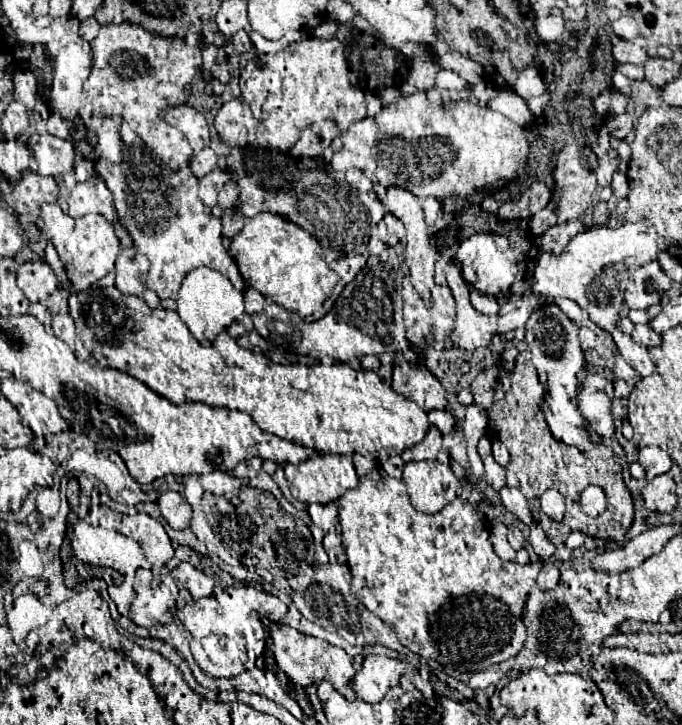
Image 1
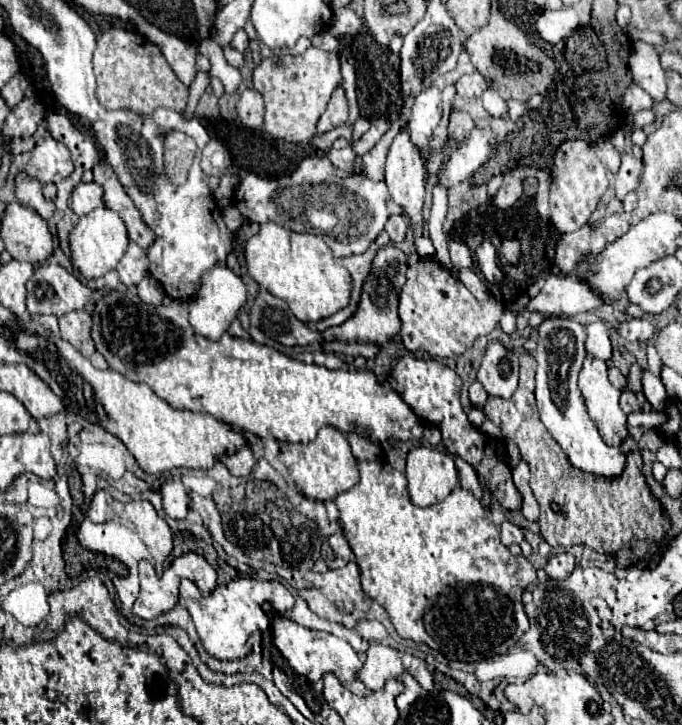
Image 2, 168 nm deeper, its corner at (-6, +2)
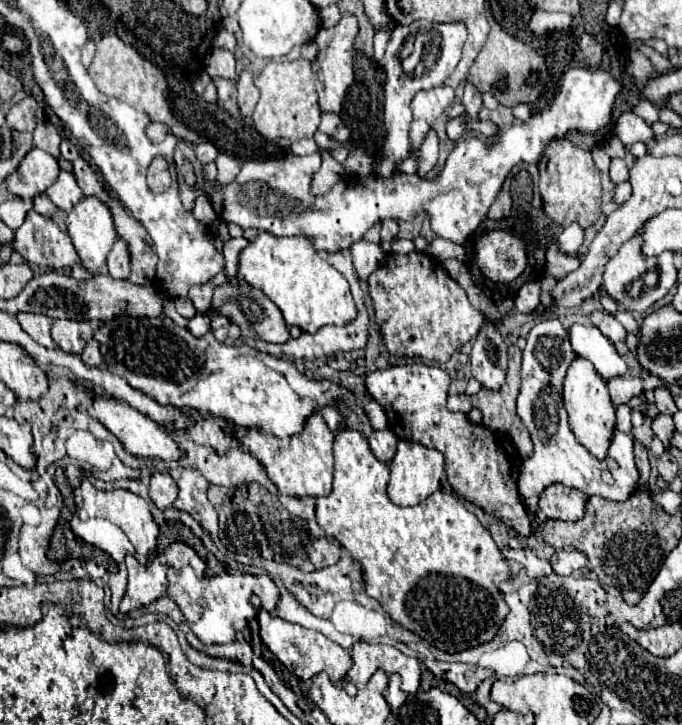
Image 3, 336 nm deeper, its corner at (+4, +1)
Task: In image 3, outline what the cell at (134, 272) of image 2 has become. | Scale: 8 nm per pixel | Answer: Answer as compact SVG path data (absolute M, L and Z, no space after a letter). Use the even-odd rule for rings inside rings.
M118 239L114 243L114 247L110 249L106 265L108 265L108 273L112 277L128 279L128 275L130 275L130 253L128 253L128 245L122 239Z

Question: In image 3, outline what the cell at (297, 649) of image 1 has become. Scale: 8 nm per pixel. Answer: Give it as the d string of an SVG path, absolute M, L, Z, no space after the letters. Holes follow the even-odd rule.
M264 609L258 611L258 623L263 643L268 645L268 649L276 655L278 661L282 661L296 677L300 677L304 681L312 679L320 671L326 671L330 681L334 685L340 685L342 679L346 677L348 669L352 667L350 653L346 649L342 649L338 643L324 637L322 633L318 633L318 631L306 629L306 627L290 623L290 621L284 621L284 619L280 619L280 617L264 611Z

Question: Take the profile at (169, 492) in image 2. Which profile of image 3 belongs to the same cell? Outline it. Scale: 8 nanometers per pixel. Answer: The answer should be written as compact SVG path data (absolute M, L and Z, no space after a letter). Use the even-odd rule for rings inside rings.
M154 473L150 477L148 493L158 509L166 509L174 503L174 499L178 495L178 485L168 473Z

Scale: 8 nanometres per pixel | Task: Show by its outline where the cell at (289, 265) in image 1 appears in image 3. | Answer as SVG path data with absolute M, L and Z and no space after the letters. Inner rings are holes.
M260 231L256 241L252 241L240 253L238 273L248 281L250 287L264 291L278 305L288 325L296 325L306 333L316 333L324 325L346 325L356 317L356 305L348 287L348 281L316 253L308 237L276 237L272 233Z

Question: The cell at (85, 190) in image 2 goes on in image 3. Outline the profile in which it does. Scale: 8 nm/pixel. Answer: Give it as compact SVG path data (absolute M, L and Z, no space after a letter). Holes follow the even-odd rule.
M60 171L54 185L50 185L46 189L46 195L52 199L52 203L58 209L62 209L66 213L72 211L72 205L76 205L76 201L80 201L80 197L84 197L84 193L80 193L80 187L76 185L76 179L72 177L70 171Z

